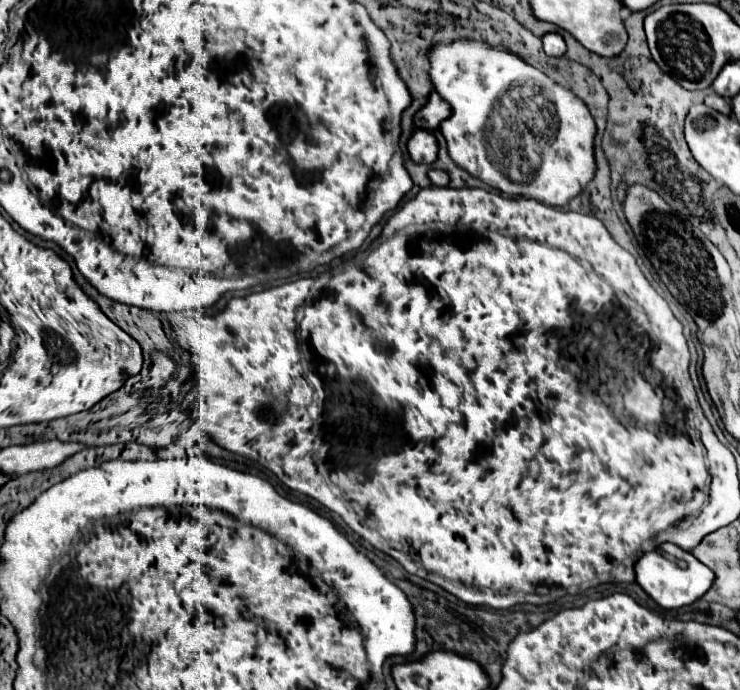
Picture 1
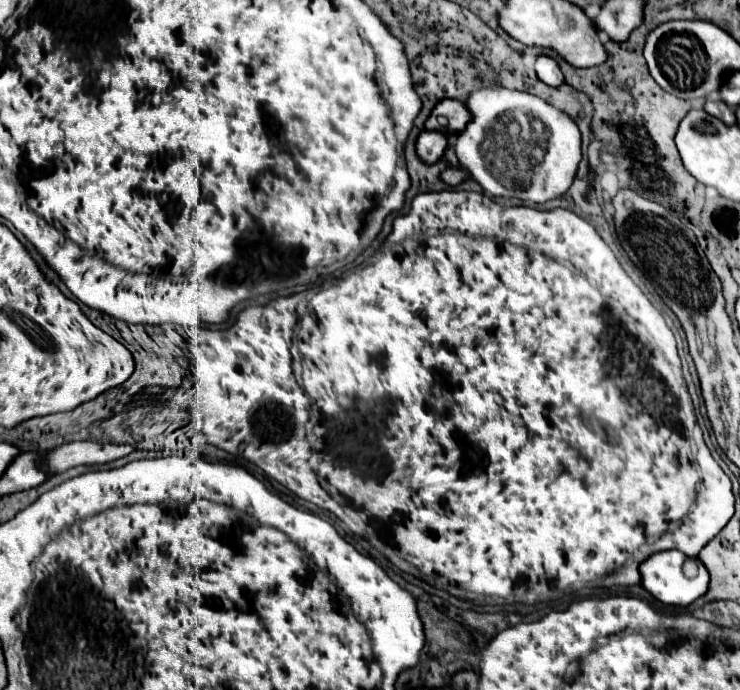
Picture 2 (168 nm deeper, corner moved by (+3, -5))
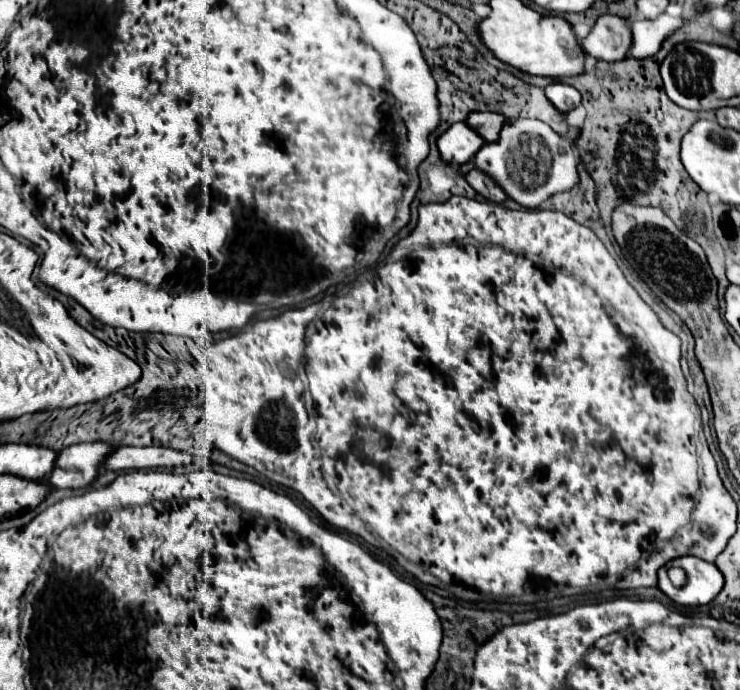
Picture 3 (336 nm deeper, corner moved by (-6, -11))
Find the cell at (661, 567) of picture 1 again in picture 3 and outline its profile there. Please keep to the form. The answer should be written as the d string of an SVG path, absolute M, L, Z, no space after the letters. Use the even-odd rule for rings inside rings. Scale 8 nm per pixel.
M679 557L659 569L659 589L679 605L707 605L723 589L723 573L713 565L697 557ZM669 567L683 567L687 571L687 585L683 589L673 587L667 577Z

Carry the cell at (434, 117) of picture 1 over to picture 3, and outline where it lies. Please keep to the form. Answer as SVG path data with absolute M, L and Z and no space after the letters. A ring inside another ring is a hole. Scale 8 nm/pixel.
M471 113L467 117L467 125L471 129L475 129L487 143L497 141L497 135L501 133L501 127L507 121L509 119L505 115L499 115L499 113Z

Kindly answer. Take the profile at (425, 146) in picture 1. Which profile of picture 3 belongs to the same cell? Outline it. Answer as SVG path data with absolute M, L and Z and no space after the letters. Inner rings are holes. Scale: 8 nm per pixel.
M455 123L437 139L437 147L441 157L447 163L467 163L473 159L473 155L485 145L485 139L477 135L473 129L467 127L467 123Z

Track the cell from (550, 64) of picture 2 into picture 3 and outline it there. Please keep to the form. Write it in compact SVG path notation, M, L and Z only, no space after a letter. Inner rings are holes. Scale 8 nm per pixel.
M559 81L547 85L545 95L553 103L553 107L557 107L557 111L561 111L561 113L567 113L567 111L571 111L573 107L577 107L581 103L579 91L575 87L559 83Z

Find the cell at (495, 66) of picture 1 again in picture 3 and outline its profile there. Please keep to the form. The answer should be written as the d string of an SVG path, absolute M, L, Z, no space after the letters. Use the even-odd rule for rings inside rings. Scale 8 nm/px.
M517 119L507 123L501 131L501 139L497 143L487 143L481 147L473 161L475 167L491 175L511 199L529 209L539 207L541 201L549 199L555 193L573 189L579 181L579 157L575 155L573 145L563 141L563 137L557 135L551 127L535 119ZM531 143L535 145L533 151L529 151Z

